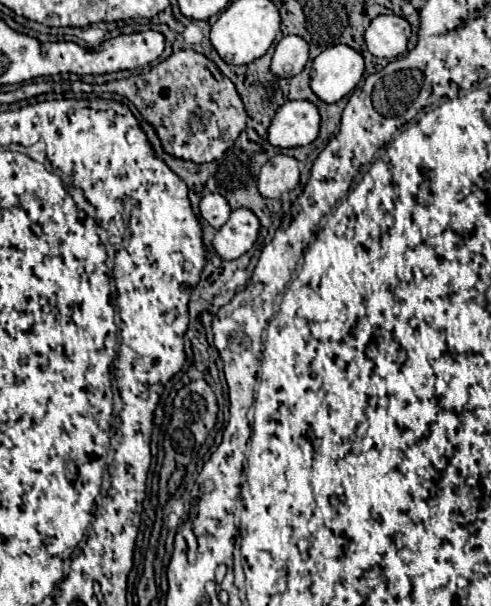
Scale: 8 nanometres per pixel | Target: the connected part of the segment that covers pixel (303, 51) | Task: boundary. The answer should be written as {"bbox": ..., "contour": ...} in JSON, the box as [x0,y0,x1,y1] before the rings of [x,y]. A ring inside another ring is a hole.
{"bbox":[271,35,309,79],"contour":[[[289,35],[289,37],[283,37],[275,45],[271,71],[273,71],[273,75],[277,75],[281,79],[289,79],[289,77],[297,75],[307,65],[307,61],[309,61],[307,41],[297,35]]]}

